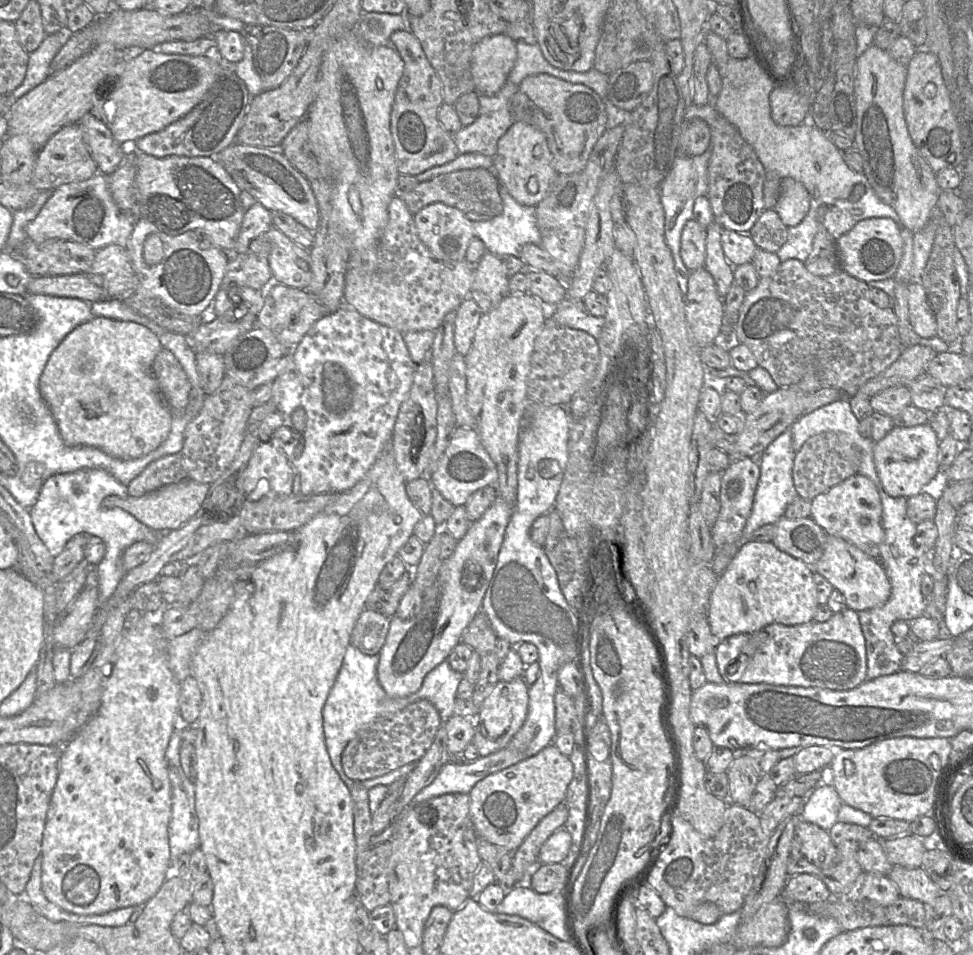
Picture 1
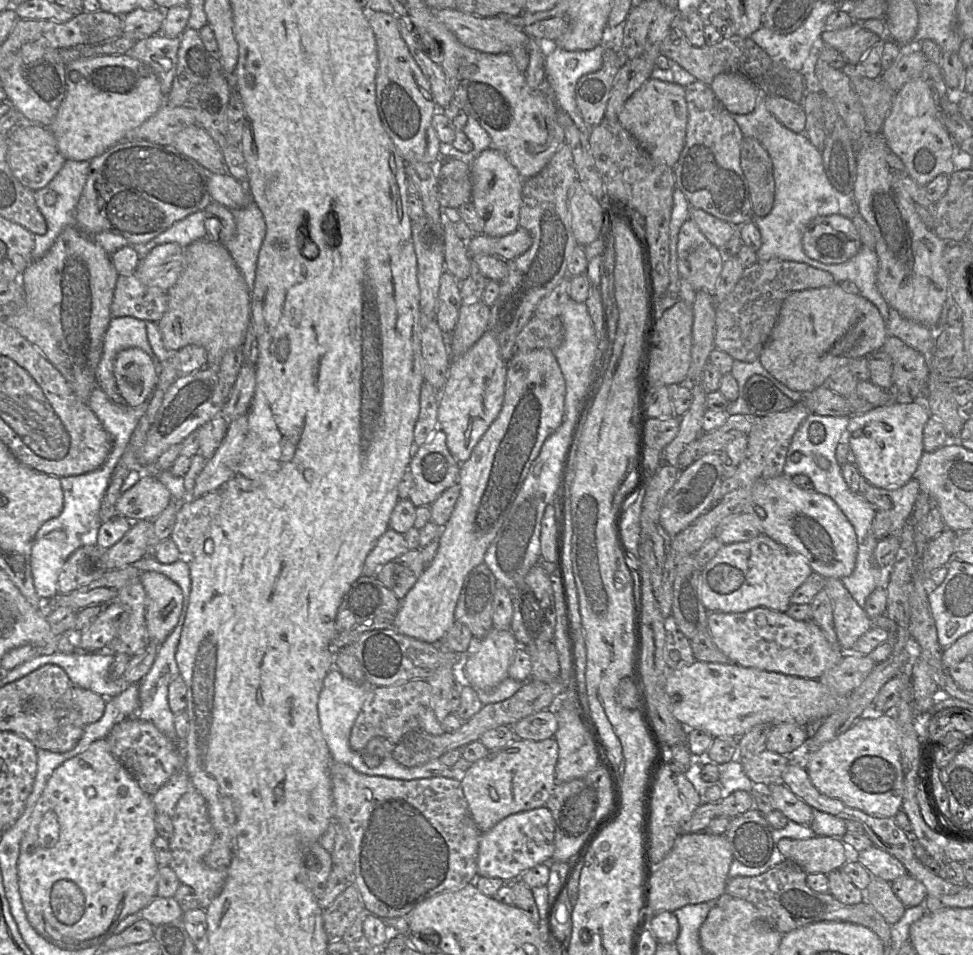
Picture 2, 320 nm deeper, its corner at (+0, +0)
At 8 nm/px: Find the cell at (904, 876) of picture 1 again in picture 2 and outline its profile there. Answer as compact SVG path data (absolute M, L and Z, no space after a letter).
M874 845L857 854L852 854L852 857L872 876L889 883L908 874L906 868L900 861Z

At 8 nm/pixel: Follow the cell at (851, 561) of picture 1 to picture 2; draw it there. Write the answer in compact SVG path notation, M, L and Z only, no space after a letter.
M782 474L754 486L752 509L753 512L750 514L760 520L762 534L802 555L813 572L824 578L842 579L854 571L858 551L856 533L847 517L829 496L814 489L812 491L801 489L793 483L792 478Z

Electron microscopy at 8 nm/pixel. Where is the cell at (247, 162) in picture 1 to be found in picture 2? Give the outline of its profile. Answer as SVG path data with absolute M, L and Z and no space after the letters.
M199 125L189 126L181 130L176 135L172 146L213 174L227 173L222 150Z

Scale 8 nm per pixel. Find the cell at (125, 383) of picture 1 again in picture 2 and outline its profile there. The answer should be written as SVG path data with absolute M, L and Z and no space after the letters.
M139 348L120 351L115 357L113 374L119 393L131 407L142 404L159 379L153 359Z

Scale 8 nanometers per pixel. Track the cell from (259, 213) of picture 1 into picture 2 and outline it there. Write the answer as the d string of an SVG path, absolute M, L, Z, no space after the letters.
M166 243L141 258L134 275L145 285L168 290L185 268L185 247Z

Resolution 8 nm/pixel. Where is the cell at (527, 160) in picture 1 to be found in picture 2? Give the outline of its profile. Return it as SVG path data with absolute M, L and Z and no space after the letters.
M488 148L473 159L471 164L471 206L484 221L483 234L493 237L513 233L519 227L524 179L501 152Z

